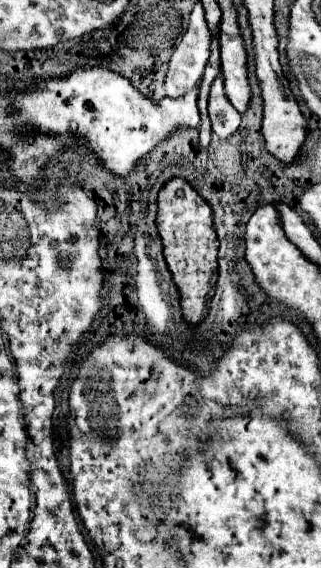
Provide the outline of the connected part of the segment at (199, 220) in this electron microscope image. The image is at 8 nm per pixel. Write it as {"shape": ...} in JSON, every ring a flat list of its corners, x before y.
{"shape":[[174,177,164,183,158,193,158,233,164,243,164,257,172,271,174,283,180,291,180,305,188,323,198,323,208,313,210,299,214,295,214,283,218,279,218,237,214,229,214,213,204,197,182,177]]}

